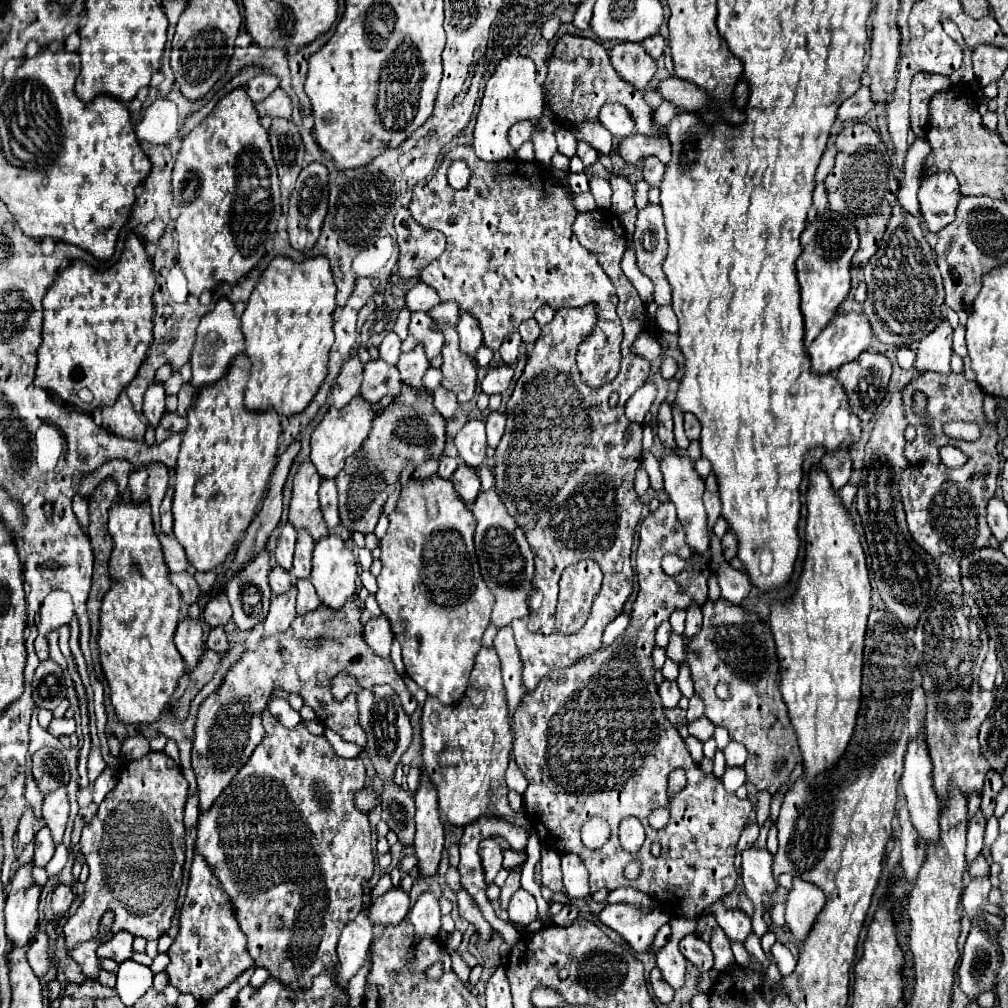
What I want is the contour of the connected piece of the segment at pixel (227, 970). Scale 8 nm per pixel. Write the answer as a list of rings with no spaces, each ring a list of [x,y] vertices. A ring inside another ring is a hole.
[[[195,854],[191,866],[191,880],[185,896],[185,904],[181,908],[181,926],[179,934],[169,948],[169,984],[175,986],[183,994],[195,996],[195,1000],[211,998],[215,992],[223,990],[237,976],[241,976],[255,962],[247,952],[247,938],[241,934],[241,928],[235,920],[231,902],[221,888],[221,882],[211,872],[209,864]],[[227,900],[227,902],[219,902]]]

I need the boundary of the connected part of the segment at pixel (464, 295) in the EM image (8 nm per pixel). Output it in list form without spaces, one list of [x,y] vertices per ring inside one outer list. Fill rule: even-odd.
[[[465,146],[449,150],[437,172],[429,178],[429,182],[423,188],[417,186],[413,192],[409,208],[413,220],[419,226],[425,226],[427,230],[443,232],[447,238],[445,252],[421,270],[419,274],[421,282],[431,286],[443,302],[455,300],[461,312],[471,312],[483,330],[485,336],[483,344],[493,352],[499,350],[507,334],[515,332],[523,320],[533,318],[535,310],[545,304],[553,306],[555,310],[567,306],[595,304],[599,319],[592,332],[578,348],[577,366],[581,366],[581,378],[587,386],[601,388],[603,384],[609,384],[617,376],[621,363],[623,328],[615,312],[617,294],[615,286],[611,284],[603,268],[597,264],[595,254],[585,250],[577,242],[571,230],[577,210],[573,208],[567,190],[555,182],[549,170],[539,168],[533,162],[521,162],[521,160],[481,162],[477,158],[471,162],[473,176],[469,186],[463,190],[453,190],[447,182],[447,168],[457,158],[467,162]]]

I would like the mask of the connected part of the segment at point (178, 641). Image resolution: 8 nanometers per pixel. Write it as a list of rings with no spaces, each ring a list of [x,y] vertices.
[[[185,616],[175,632],[175,646],[179,650],[179,654],[183,656],[187,666],[197,666],[205,646],[203,646],[203,630],[201,630],[201,622],[193,620],[189,616]]]

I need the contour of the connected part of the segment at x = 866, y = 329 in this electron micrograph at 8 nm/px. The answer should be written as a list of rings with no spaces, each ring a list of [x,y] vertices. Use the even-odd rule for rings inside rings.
[[[837,312],[835,318],[823,328],[823,332],[809,346],[809,354],[811,354],[811,362],[813,362],[813,372],[815,374],[827,374],[827,372],[835,372],[845,362],[853,362],[861,352],[867,352],[871,348],[873,336],[875,334],[873,334],[871,322],[867,320],[865,314]]]

